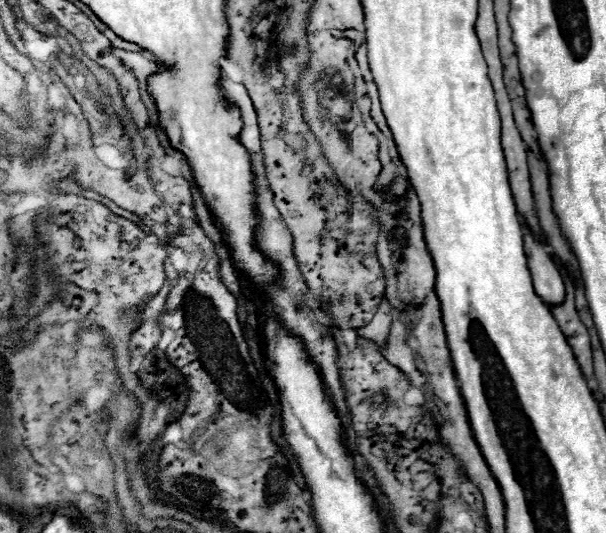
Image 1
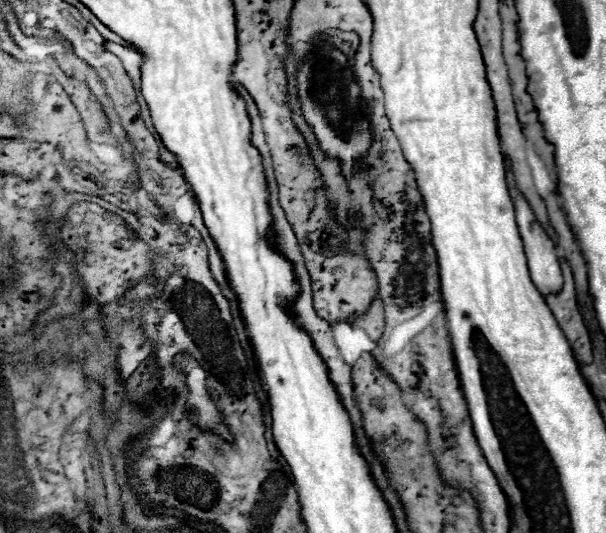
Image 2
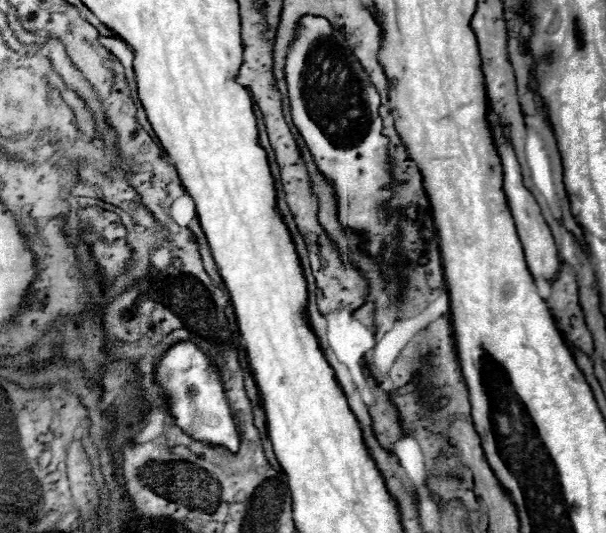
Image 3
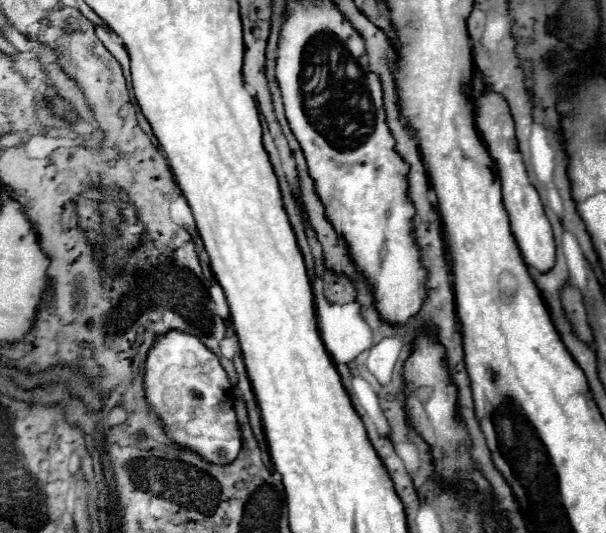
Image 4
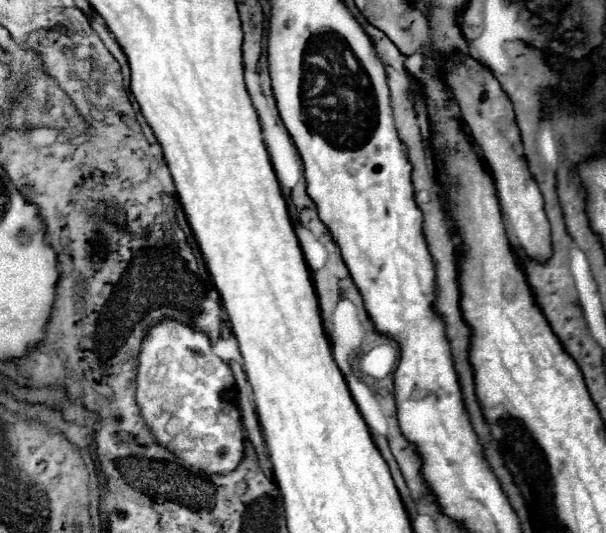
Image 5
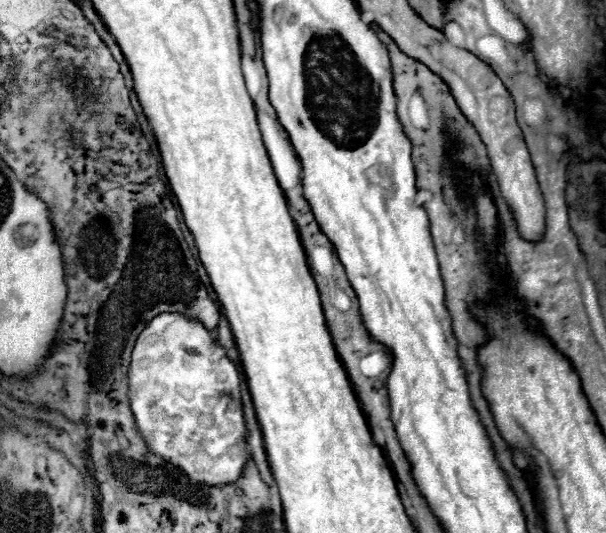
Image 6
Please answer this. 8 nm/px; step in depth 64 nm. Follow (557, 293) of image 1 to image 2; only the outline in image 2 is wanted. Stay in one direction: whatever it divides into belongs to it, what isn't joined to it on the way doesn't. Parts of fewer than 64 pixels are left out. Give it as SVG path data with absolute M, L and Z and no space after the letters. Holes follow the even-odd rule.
M504 156L506 160L506 184L508 184L508 192L510 192L510 198L512 198L512 204L514 204L514 214L516 214L516 224L518 224L518 230L520 230L520 238L524 242L524 252L526 252L526 260L528 260L528 270L530 270L530 278L532 282L536 284L536 288L542 292L542 290L548 290L548 292L556 292L562 288L562 272L560 272L560 262L558 262L558 256L556 256L556 246L554 242L548 238L546 230L540 226L540 222L536 220L536 214L534 210L530 208L530 204L526 202L526 198L522 196L522 192L516 188L516 180L514 180L514 174L510 172L510 158Z

